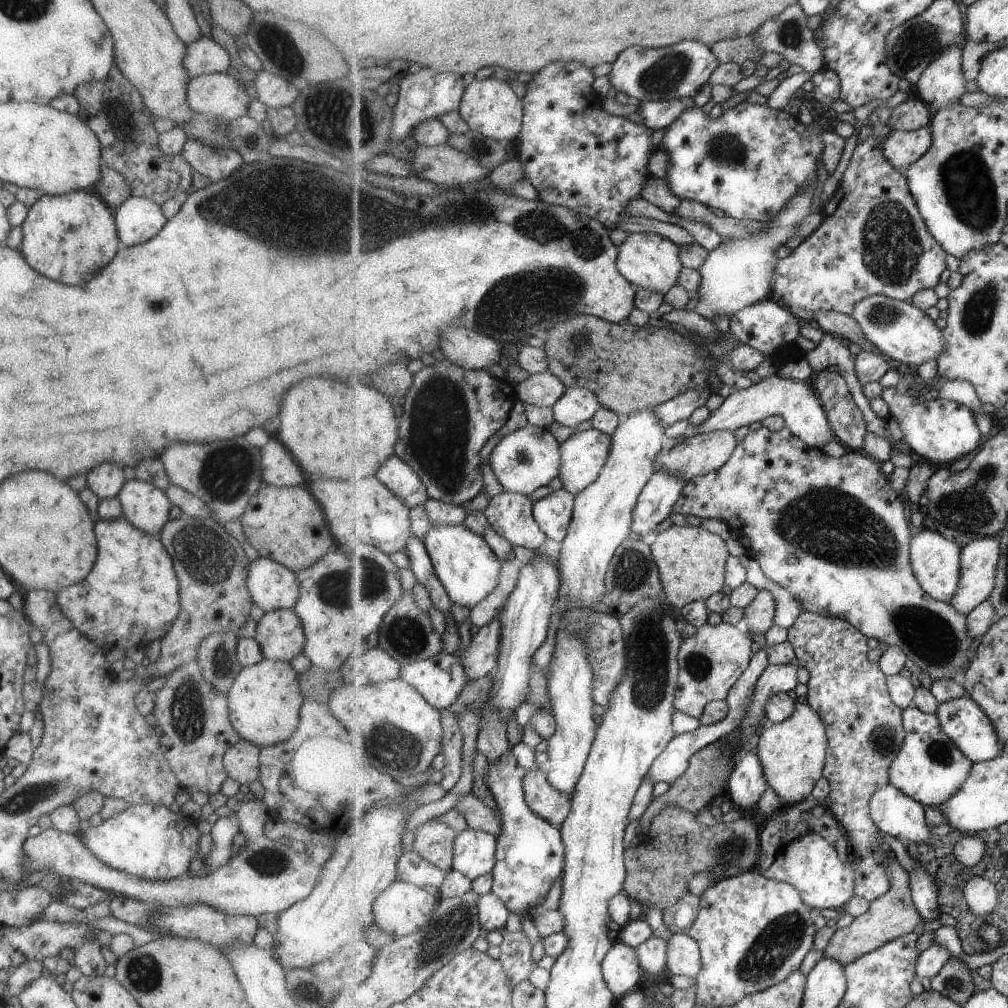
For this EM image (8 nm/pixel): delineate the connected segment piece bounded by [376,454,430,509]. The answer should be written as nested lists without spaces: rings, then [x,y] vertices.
[[[396,454],[387,459],[384,465],[378,470],[376,477],[383,484],[386,484],[399,498],[405,501],[407,506],[415,508],[425,505],[430,499],[426,483],[415,472],[410,463],[405,462]]]

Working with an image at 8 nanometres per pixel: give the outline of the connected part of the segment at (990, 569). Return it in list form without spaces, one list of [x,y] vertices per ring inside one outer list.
[[[998,536],[995,538],[985,537],[979,538],[978,540],[972,540],[962,548],[962,575],[960,578],[959,590],[951,602],[951,604],[959,610],[959,612],[968,615],[983,601],[990,598],[996,585],[996,576],[1000,556],[1001,543]]]

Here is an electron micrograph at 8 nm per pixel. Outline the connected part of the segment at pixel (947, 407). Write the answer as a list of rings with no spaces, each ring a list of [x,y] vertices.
[[[896,387],[884,388],[882,397],[890,406],[891,417],[900,422],[905,443],[922,458],[937,464],[937,467],[949,466],[954,460],[981,446],[983,434],[977,426],[974,412],[968,406],[942,398],[919,402],[907,392],[901,394]]]

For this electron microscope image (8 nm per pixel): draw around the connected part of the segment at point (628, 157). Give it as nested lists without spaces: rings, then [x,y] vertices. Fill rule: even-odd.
[[[553,62],[551,66],[545,66],[543,72],[533,75],[533,78],[527,83],[528,93],[522,98],[525,106],[525,114],[521,132],[518,134],[520,140],[519,152],[517,156],[523,161],[526,178],[532,183],[537,190],[539,198],[552,205],[561,205],[572,208],[581,214],[590,216],[599,222],[602,222],[609,230],[616,229],[618,223],[622,222],[622,218],[627,216],[625,206],[637,198],[642,198],[642,192],[646,182],[651,178],[649,173],[649,158],[653,156],[653,152],[657,148],[653,147],[653,129],[644,124],[632,122],[627,117],[620,117],[609,114],[603,109],[603,94],[599,94],[599,90],[595,90],[595,70],[591,67],[581,64],[581,62]]]

